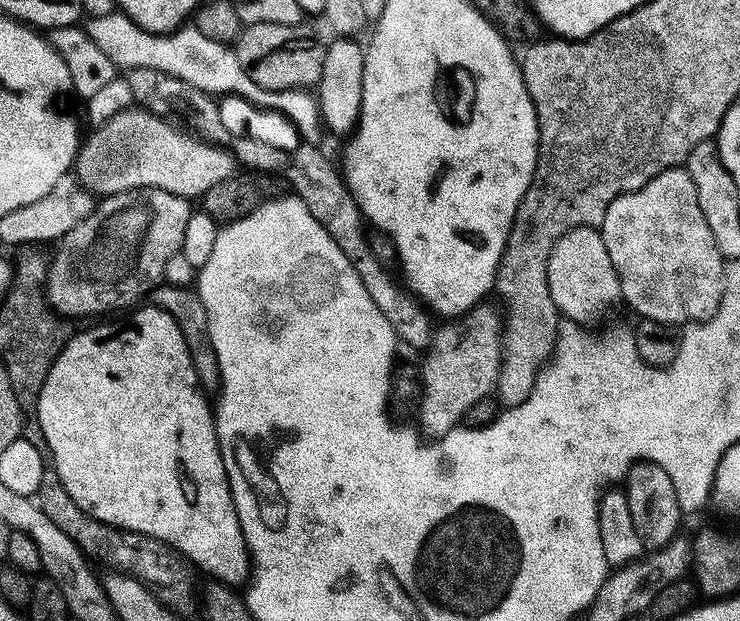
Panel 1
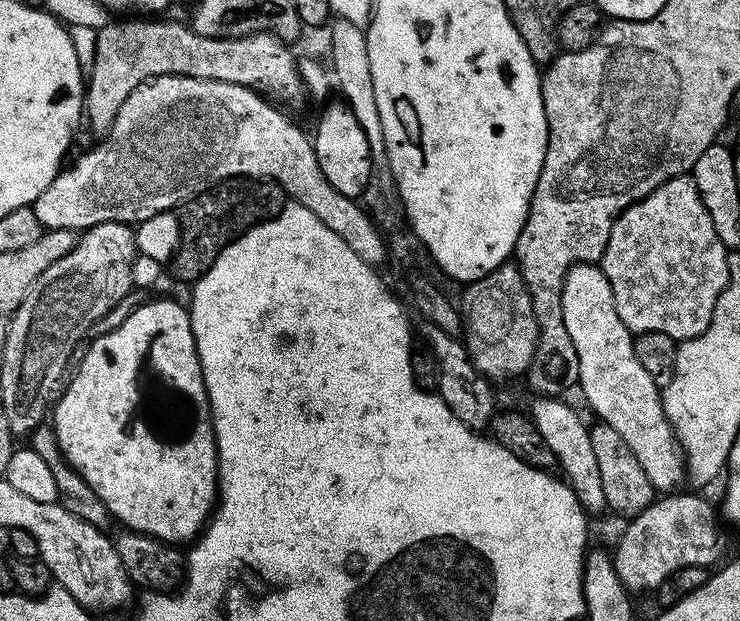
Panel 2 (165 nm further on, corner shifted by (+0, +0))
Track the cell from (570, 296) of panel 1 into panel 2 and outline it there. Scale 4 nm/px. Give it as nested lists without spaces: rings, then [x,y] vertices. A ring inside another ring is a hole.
[[[576,264],[569,270],[563,284],[562,312],[563,324],[578,355],[580,391],[582,390],[587,402],[599,415],[597,417],[622,435],[622,440],[633,450],[638,462],[642,463],[646,476],[656,490],[662,494],[675,491],[681,485],[679,483],[684,482],[686,478],[686,465],[680,442],[665,416],[663,395],[659,387],[634,354],[633,333],[622,322],[622,318],[618,317],[614,307],[613,290],[610,289],[609,280],[599,265]]]

